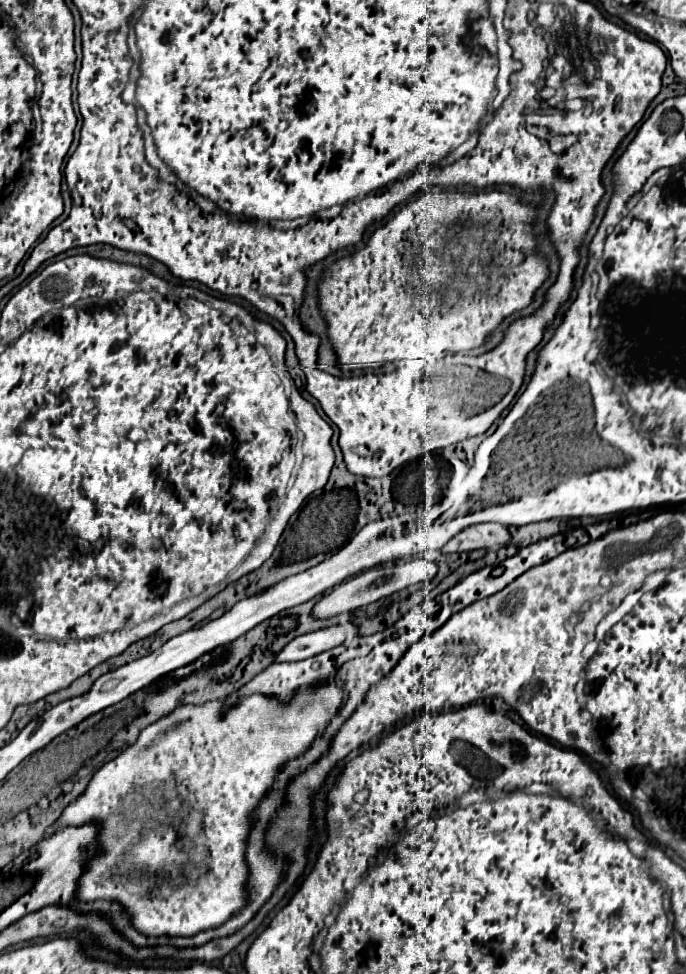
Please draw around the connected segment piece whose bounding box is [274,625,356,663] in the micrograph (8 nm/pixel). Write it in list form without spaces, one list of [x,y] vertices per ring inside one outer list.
[[[336,625],[336,627],[328,627],[328,629],[320,629],[320,631],[312,631],[306,635],[300,635],[296,639],[292,639],[274,659],[274,663],[284,663],[284,661],[302,661],[308,659],[312,655],[318,655],[322,651],[328,651],[336,645],[342,643],[342,639],[346,639],[356,627],[354,625]]]

